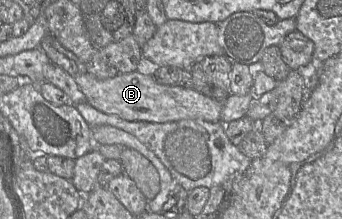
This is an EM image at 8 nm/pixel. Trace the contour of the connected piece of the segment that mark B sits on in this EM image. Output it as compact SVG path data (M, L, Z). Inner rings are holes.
M134 71L119 73L113 78L98 79L90 73L78 72L75 82L86 97L86 102L95 109L116 115L127 121L165 123L182 119L201 119L219 122L223 103L209 98L195 90L179 85L169 86L158 83L154 76Z

